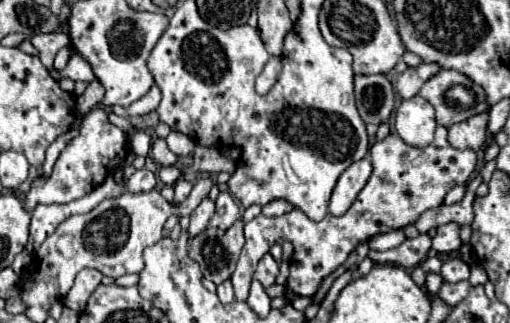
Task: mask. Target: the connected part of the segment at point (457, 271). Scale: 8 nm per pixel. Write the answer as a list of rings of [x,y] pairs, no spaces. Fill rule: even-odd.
[[[459,257],[447,259],[441,267],[441,277],[447,283],[457,283],[459,279],[467,279],[469,277],[469,265]]]

